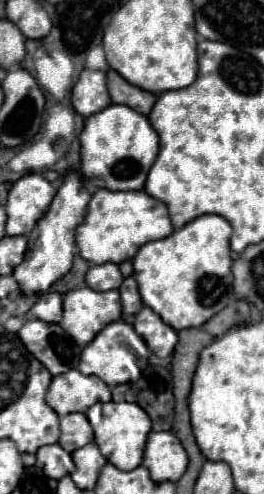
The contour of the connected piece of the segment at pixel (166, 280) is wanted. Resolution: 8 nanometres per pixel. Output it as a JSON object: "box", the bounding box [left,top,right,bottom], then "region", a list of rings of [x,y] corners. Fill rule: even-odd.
{"box":[134,215,232,331],"region":[[[202,215],[172,235],[146,243],[134,257],[134,279],[138,281],[140,295],[144,305],[152,307],[164,323],[168,323],[174,331],[182,331],[188,327],[200,327],[218,311],[222,311],[232,301],[232,251],[230,251],[232,227],[220,215]]]}

